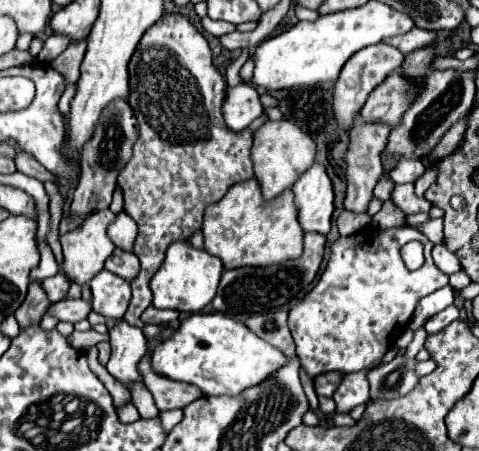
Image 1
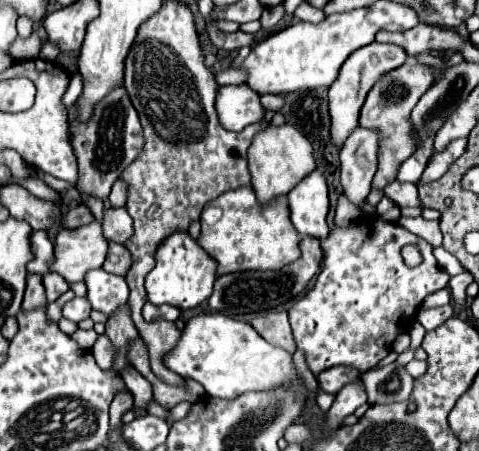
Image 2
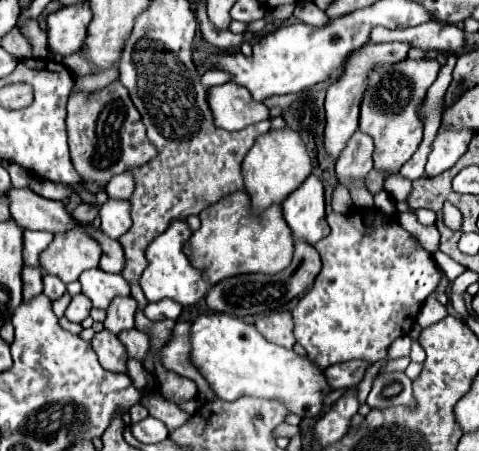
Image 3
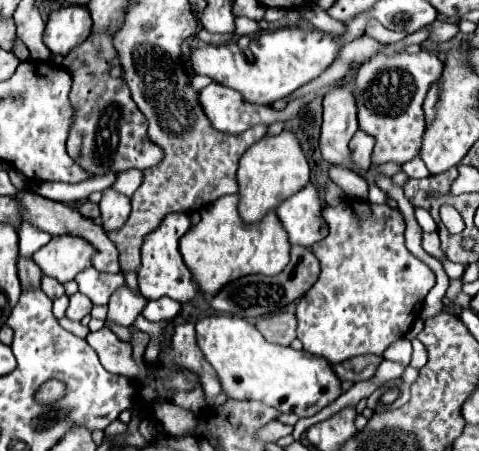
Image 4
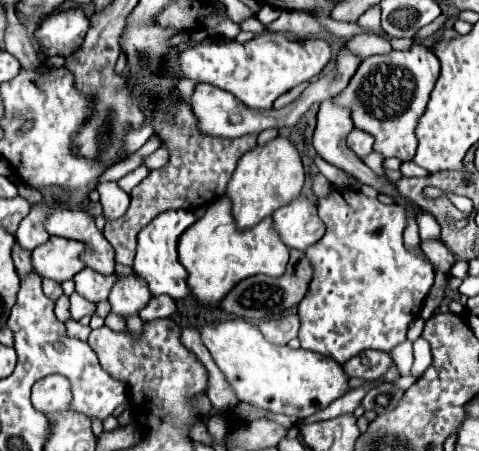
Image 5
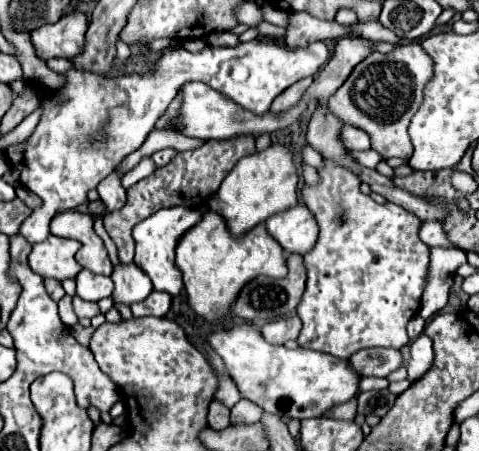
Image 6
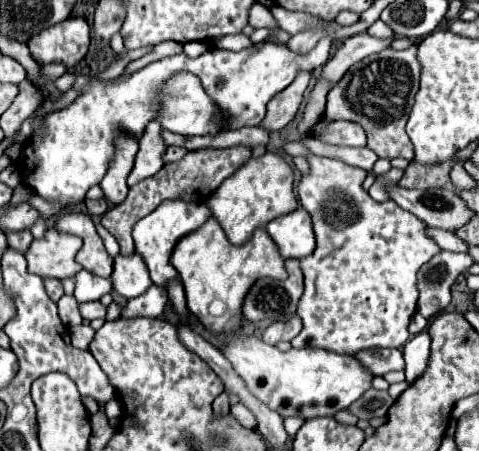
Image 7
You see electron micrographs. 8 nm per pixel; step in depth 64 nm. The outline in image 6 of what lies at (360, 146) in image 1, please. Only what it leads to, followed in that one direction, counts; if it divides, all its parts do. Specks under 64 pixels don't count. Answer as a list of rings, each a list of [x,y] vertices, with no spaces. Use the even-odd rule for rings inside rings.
[[[344,126],[342,140],[348,150],[370,150],[370,136],[354,126]]]

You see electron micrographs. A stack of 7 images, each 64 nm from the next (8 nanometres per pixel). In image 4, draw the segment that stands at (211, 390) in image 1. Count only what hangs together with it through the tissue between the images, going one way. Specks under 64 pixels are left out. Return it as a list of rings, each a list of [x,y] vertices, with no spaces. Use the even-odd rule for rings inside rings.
[[[208,316],[196,322],[196,342],[202,350],[206,362],[216,370],[222,392],[232,400],[260,400],[264,404],[272,404],[280,408],[280,412],[292,412],[298,418],[314,416],[324,406],[328,406],[332,400],[340,396],[340,380],[336,380],[332,366],[318,356],[312,356],[304,350],[294,350],[290,346],[278,346],[272,342],[266,342],[266,338],[256,330],[254,324],[246,322],[238,316]]]

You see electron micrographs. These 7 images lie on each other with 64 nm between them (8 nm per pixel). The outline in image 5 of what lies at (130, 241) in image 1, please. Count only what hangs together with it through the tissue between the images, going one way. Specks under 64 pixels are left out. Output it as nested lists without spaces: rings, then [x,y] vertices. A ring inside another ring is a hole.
[[[102,184],[100,188],[96,188],[100,192],[100,204],[104,208],[104,218],[108,222],[118,220],[126,214],[128,206],[130,206],[130,196],[116,184]]]

